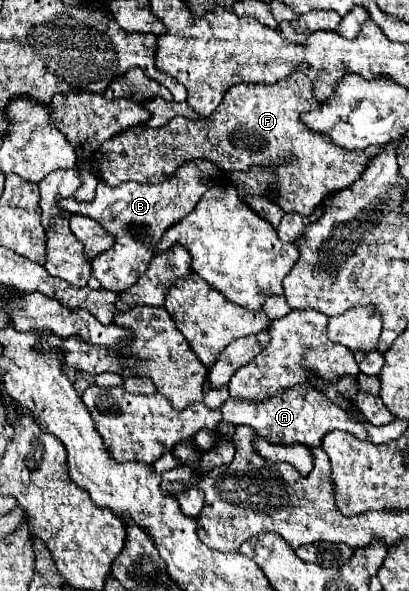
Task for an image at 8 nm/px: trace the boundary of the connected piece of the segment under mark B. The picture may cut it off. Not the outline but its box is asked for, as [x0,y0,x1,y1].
[72,159,224,293]

